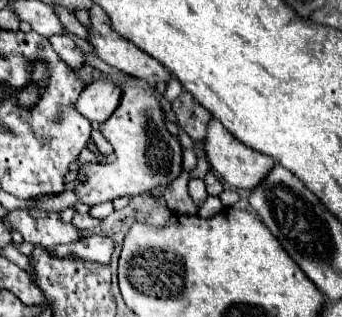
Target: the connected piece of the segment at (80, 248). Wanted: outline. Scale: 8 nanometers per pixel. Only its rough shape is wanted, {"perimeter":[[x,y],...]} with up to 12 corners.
{"perimeter":[[107,235],[77,241],[77,257],[109,263],[115,243]]}

